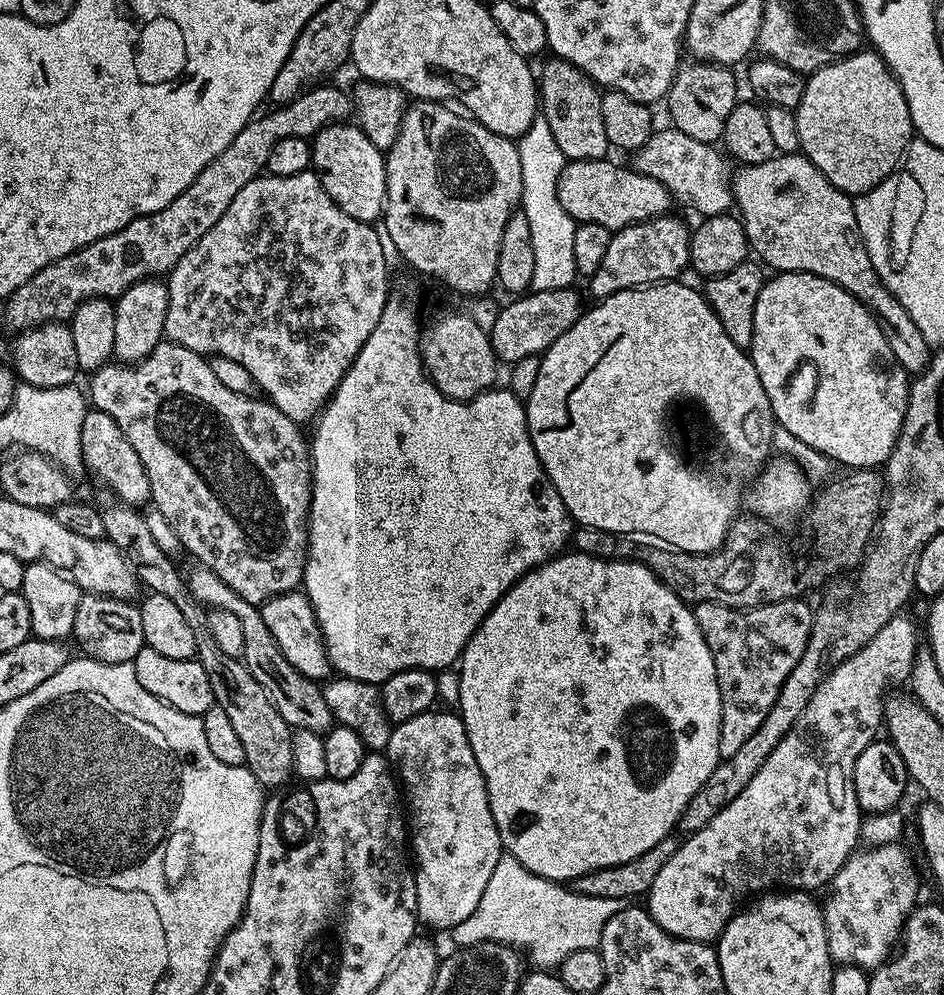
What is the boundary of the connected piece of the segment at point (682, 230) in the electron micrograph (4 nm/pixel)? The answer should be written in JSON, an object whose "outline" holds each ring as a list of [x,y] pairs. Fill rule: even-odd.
{"outline":[[[675,215],[655,216],[652,220],[643,220],[625,228],[613,231],[610,247],[602,257],[602,266],[594,270],[587,281],[588,288],[603,298],[610,294],[618,294],[627,288],[642,288],[649,284],[672,282],[683,268],[690,264],[690,235],[689,225],[675,220]]]}

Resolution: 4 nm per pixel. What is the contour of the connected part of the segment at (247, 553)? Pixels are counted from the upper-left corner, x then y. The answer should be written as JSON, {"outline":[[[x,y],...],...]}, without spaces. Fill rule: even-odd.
{"outline":[[[161,342],[150,355],[142,358],[138,364],[122,364],[119,362],[109,362],[103,364],[98,371],[91,373],[92,380],[86,387],[87,395],[90,397],[90,404],[95,411],[105,412],[110,414],[110,418],[114,418],[114,422],[118,422],[118,426],[122,426],[122,434],[126,434],[126,438],[130,441],[130,446],[134,446],[134,450],[138,453],[138,458],[142,462],[142,466],[146,470],[146,478],[150,478],[150,490],[152,491],[151,503],[156,509],[162,512],[166,522],[174,530],[174,534],[181,540],[181,546],[185,553],[192,555],[191,558],[197,564],[204,564],[214,572],[226,584],[230,586],[230,590],[234,590],[234,594],[238,594],[242,598],[246,598],[246,602],[255,604],[257,606],[264,603],[265,600],[280,596],[284,592],[294,592],[301,587],[304,579],[304,559],[308,557],[308,507],[312,501],[312,457],[310,455],[310,444],[302,433],[301,425],[295,424],[290,418],[286,418],[286,414],[282,414],[282,410],[278,410],[273,404],[268,403],[267,399],[259,398],[255,395],[243,396],[242,394],[234,394],[234,390],[228,389],[227,386],[222,386],[222,382],[218,382],[218,378],[214,375],[211,363],[205,357],[201,356],[199,352],[194,350],[186,350],[186,346],[178,346],[171,342]]]}

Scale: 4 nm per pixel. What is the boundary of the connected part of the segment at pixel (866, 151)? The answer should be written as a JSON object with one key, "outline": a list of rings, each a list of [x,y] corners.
{"outline":[[[861,50],[851,56],[819,68],[805,79],[802,102],[795,108],[800,152],[829,179],[838,190],[847,194],[869,192],[878,182],[896,171],[908,143],[914,139],[910,106],[906,94],[886,62],[874,50]]]}

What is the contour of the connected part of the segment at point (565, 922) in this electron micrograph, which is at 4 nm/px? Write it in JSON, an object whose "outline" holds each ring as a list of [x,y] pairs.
{"outline":[[[501,854],[494,874],[490,874],[490,882],[486,882],[486,890],[482,890],[482,898],[478,898],[474,914],[451,929],[450,936],[456,946],[481,944],[487,940],[513,946],[524,944],[527,959],[532,959],[537,969],[556,970],[574,951],[599,949],[606,922],[610,922],[621,907],[619,900],[590,898],[563,883],[526,870],[518,858]]]}

